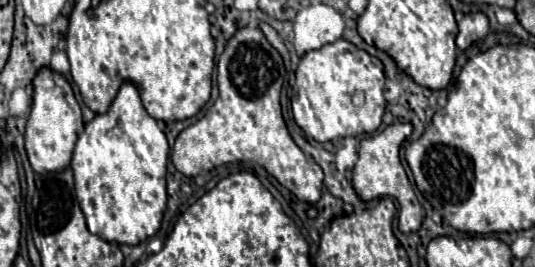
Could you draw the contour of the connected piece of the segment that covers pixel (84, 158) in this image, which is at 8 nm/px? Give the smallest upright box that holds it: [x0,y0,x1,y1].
[72,83,168,245]

